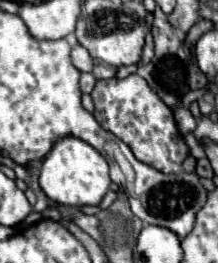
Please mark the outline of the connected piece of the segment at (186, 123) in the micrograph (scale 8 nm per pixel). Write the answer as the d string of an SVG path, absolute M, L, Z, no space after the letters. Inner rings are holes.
M180 107L180 109L174 111L174 119L176 119L176 125L178 125L178 129L180 129L182 135L188 135L188 133L192 133L196 129L196 119L184 107Z

